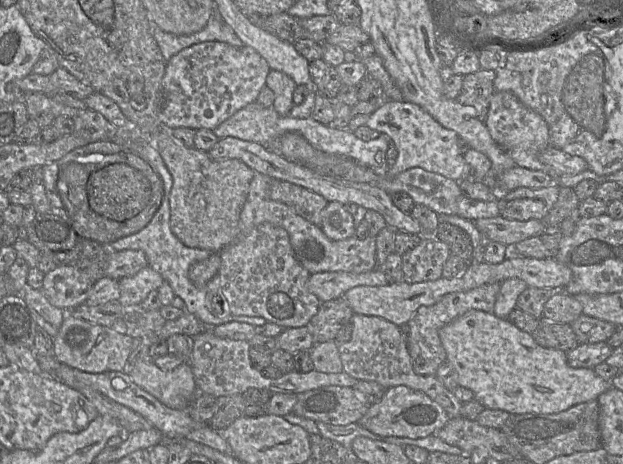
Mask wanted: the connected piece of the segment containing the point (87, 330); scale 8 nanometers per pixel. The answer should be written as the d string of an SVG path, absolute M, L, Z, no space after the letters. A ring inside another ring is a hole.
M66 313L57 335L53 338L55 358L60 363L88 373L126 370L132 344L132 337L105 326L90 323L70 313Z

